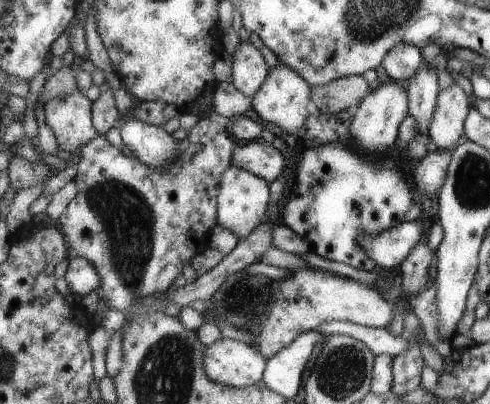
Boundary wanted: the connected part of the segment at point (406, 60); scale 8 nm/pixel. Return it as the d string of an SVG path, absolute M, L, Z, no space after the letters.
M400 43L390 51L383 68L395 81L410 81L417 75L423 64L424 57L418 47L408 43Z

